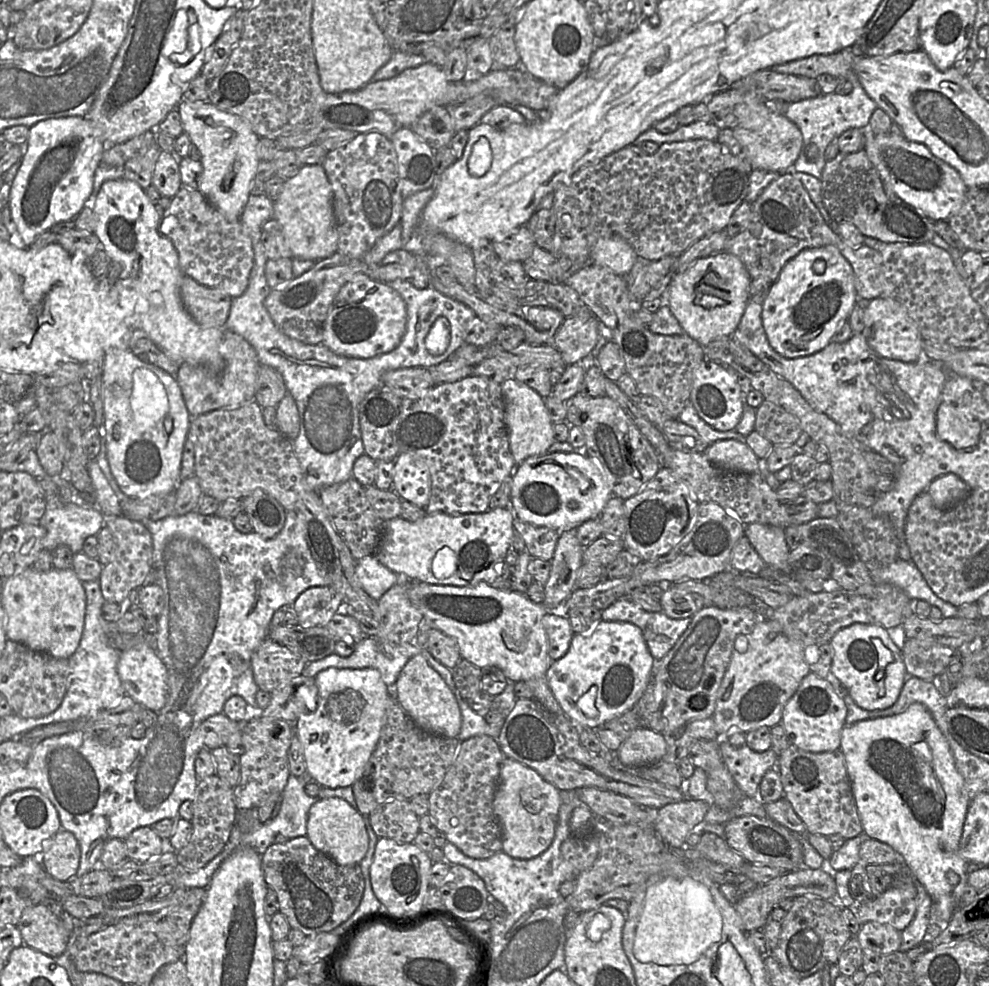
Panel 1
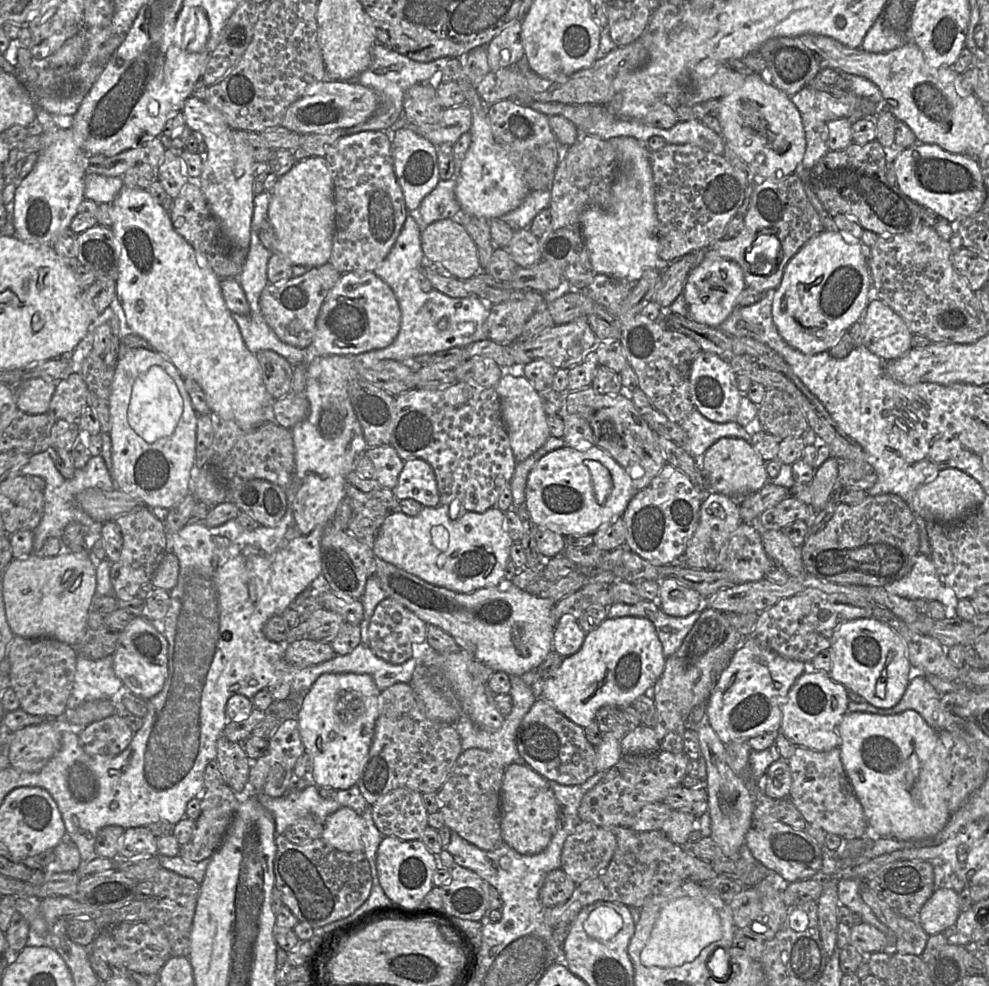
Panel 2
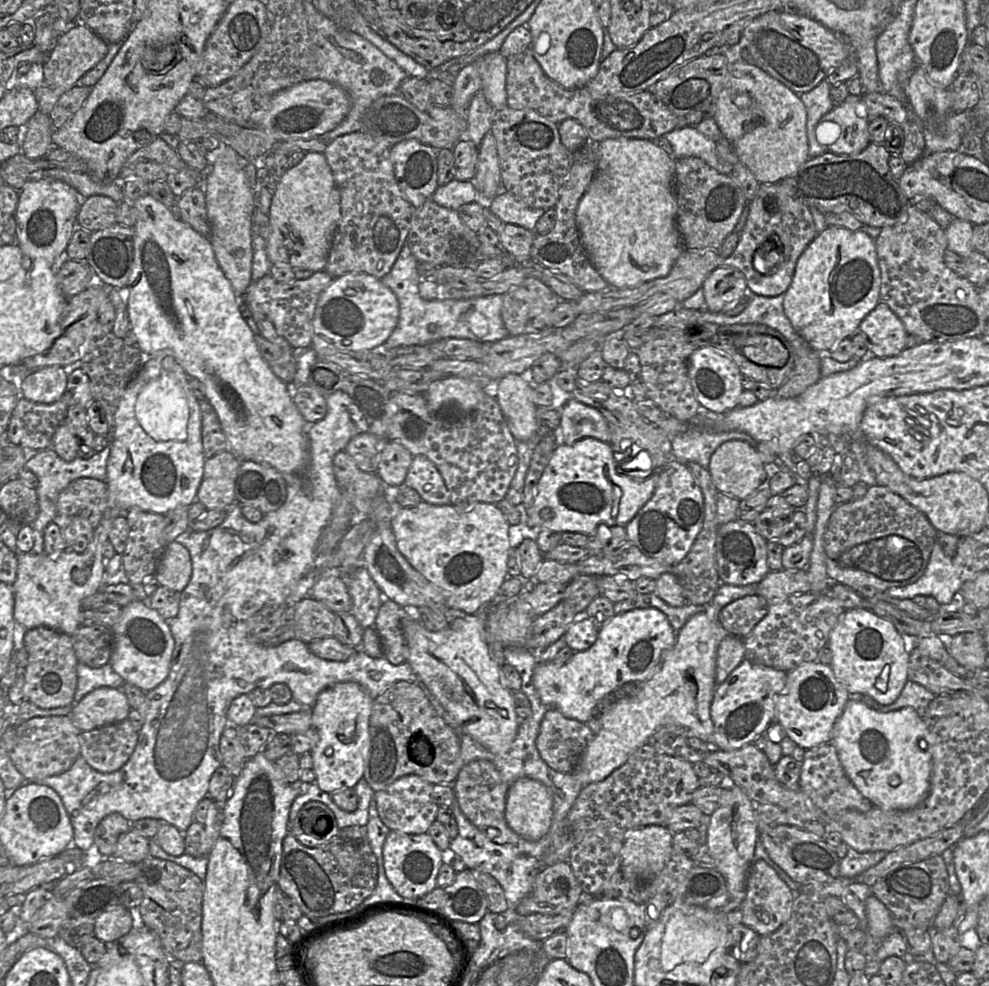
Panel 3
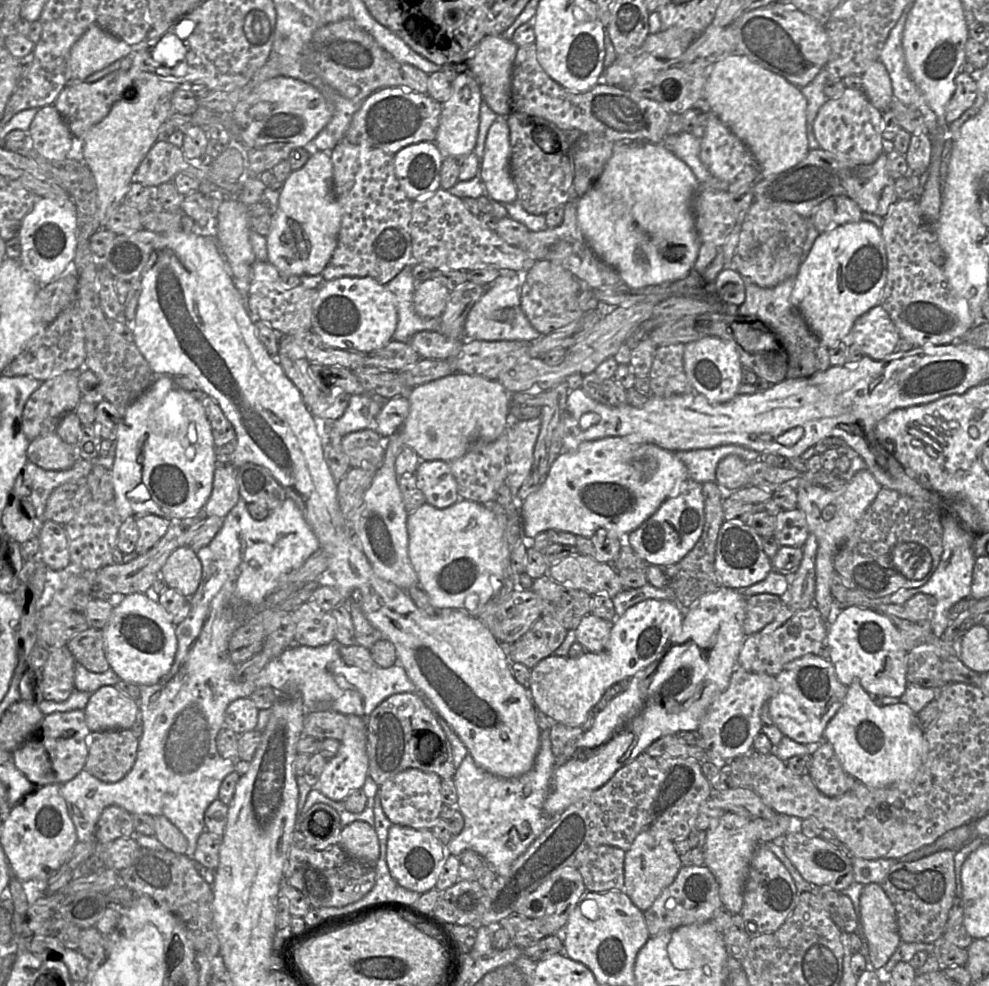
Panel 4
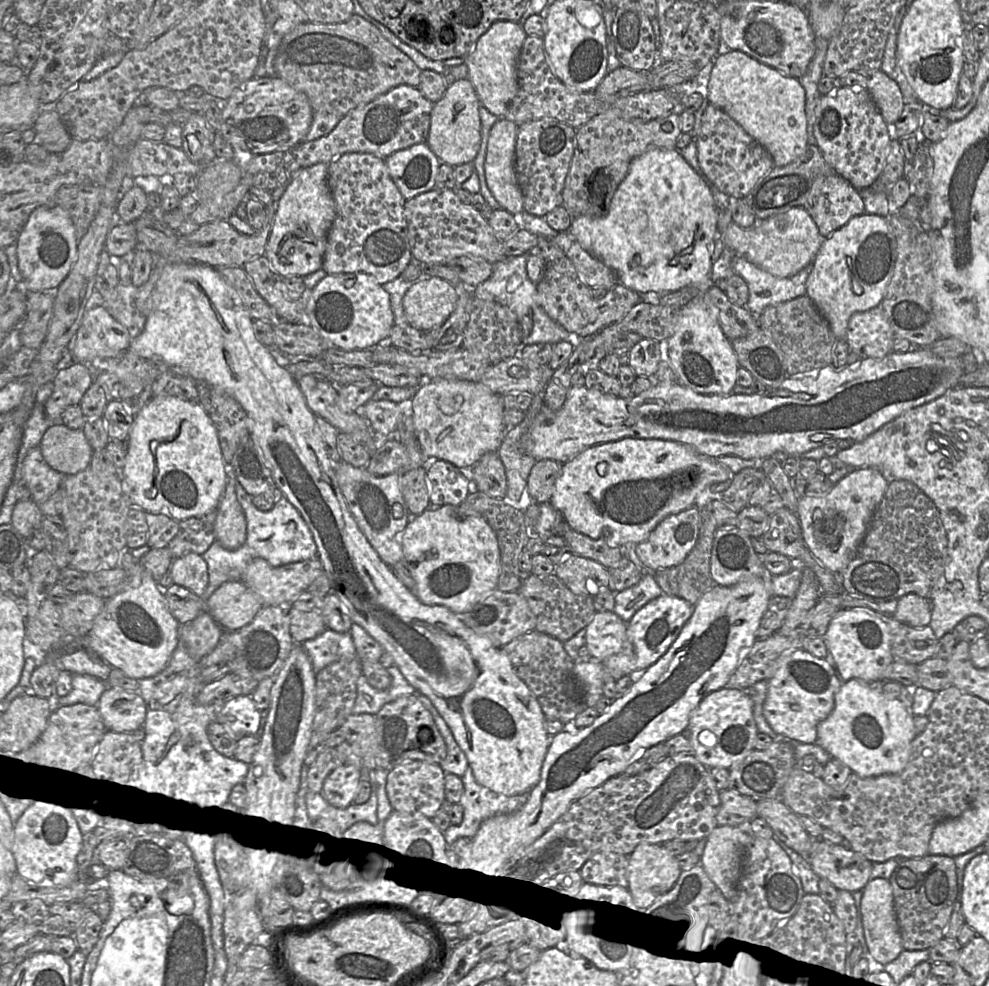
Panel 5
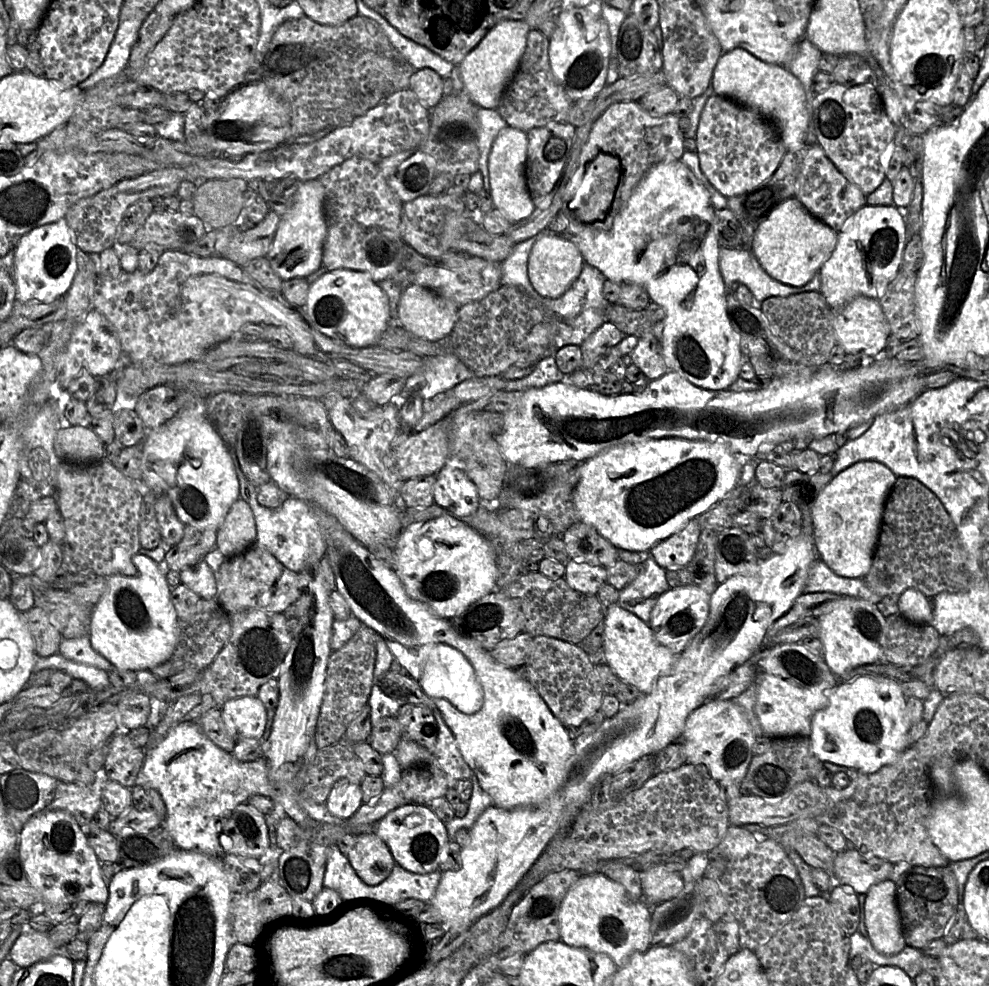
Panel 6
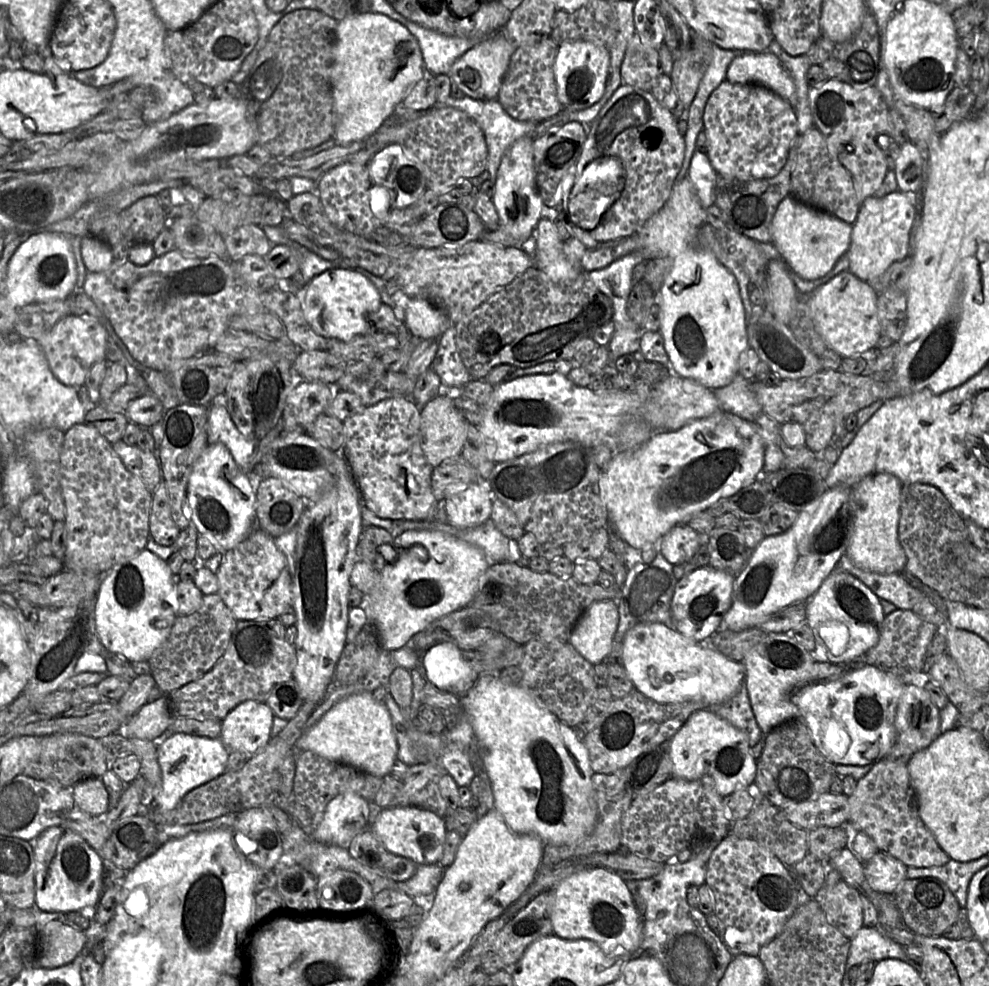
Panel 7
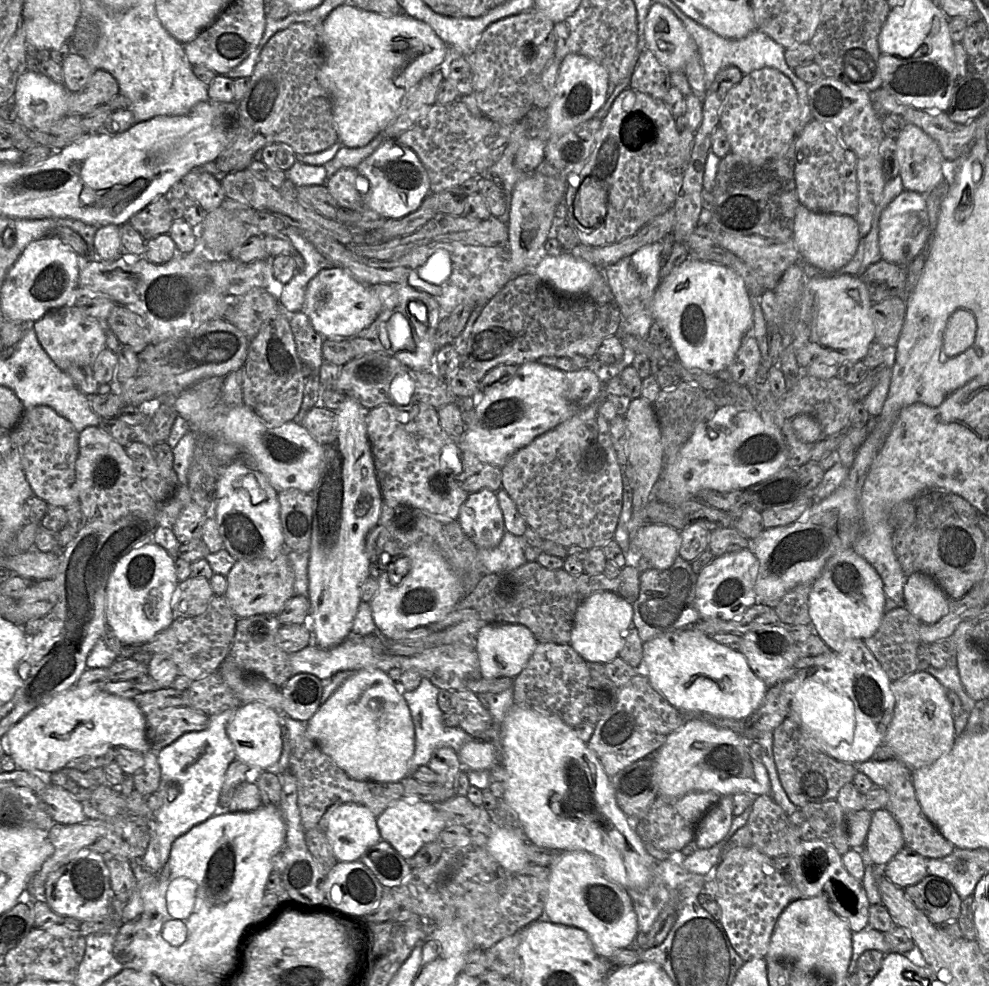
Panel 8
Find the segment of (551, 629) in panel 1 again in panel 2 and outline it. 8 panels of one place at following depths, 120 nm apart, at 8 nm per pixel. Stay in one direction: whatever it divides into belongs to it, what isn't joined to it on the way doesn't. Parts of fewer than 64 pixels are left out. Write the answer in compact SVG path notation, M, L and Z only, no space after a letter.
M563 615L554 629L553 650L563 657L576 653L582 646L586 632L572 615Z

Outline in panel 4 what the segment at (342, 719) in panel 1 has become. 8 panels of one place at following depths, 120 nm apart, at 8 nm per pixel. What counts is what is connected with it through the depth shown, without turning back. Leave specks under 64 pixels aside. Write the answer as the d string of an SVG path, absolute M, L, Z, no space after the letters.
M360 732L355 737L345 737L344 733L337 754L327 760L316 788L329 799L343 802L351 792L363 787L367 776L367 735Z

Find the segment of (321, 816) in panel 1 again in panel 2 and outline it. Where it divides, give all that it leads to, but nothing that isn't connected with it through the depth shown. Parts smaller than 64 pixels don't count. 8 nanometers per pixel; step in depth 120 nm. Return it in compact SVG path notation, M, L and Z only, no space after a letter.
M342 806L326 818L321 839L340 851L364 852L364 820L353 809Z

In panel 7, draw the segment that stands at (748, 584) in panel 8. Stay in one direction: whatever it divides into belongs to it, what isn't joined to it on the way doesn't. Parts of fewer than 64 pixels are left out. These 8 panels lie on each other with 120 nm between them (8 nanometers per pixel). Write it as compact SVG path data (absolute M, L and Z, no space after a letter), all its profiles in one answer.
M706 566L679 580L671 602L673 627L695 642L710 640L731 606L735 575Z

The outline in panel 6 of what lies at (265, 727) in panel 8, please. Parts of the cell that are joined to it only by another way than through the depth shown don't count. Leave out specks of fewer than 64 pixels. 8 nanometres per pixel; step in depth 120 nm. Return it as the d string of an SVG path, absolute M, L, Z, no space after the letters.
M257 697L231 699L219 709L227 731L236 742L249 738L259 739L262 736L267 709Z

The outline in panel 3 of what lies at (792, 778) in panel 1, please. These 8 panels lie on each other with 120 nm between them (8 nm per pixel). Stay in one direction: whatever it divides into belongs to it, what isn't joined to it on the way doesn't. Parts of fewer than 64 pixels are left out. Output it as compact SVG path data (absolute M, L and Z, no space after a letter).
M831 743L805 750L798 788L828 815L835 815L845 810L868 812L873 806L847 777L839 761L837 751Z

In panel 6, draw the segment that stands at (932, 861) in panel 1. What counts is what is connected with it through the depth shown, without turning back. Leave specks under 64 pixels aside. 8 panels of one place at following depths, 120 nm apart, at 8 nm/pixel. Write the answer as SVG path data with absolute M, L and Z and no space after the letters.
M863 675L850 682L838 680L823 709L812 718L810 745L821 762L874 773L894 762L908 746L910 723L901 683L886 676Z

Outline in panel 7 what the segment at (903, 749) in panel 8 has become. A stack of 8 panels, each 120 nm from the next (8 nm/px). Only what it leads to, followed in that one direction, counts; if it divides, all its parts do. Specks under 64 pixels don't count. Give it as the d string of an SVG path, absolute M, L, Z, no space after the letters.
M905 683L896 710L895 727L897 742L911 747L914 753L928 747L941 734L940 708L931 701L923 686Z

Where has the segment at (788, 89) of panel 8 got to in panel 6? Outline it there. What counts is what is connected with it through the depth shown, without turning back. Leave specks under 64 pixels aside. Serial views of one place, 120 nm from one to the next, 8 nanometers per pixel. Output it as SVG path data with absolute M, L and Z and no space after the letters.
M716 94L704 106L695 139L703 173L727 198L741 195L771 178L787 153L775 128L762 116Z

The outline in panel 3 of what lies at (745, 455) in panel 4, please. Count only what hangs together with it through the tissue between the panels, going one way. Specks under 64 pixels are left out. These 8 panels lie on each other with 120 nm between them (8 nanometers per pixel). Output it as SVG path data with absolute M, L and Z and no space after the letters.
M695 422L688 424L684 432L671 437L672 458L682 463L695 462L708 469L714 451L729 440L745 441L756 447L757 442L745 432L734 430L716 433L697 426Z

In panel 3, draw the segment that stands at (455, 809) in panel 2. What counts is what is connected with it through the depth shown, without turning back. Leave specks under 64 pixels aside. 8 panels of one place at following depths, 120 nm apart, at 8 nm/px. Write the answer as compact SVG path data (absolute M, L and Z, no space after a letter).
M479 759L464 765L452 787L461 811L474 826L481 830L496 828L500 833L502 832L498 825L500 825L499 821L503 819L503 814L505 814L509 785L492 762Z

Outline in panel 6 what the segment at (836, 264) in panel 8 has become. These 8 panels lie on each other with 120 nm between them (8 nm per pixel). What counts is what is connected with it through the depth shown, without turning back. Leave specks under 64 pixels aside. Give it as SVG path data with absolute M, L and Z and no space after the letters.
M796 197L781 203L756 229L750 250L773 279L794 287L806 285L832 255L838 241L835 231L811 215Z

